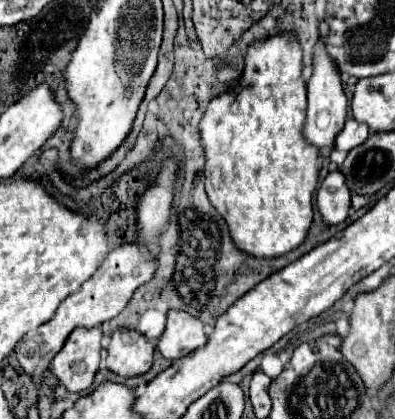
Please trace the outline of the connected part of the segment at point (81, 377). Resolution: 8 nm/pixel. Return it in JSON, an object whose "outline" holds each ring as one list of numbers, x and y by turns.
{"outline":[[102,326,76,328,64,342,58,356,50,362,52,374,70,390,86,390,100,364,102,350]]}

